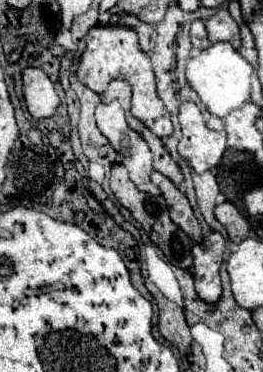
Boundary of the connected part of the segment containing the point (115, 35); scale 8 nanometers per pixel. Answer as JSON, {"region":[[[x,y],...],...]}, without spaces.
{"region":[[[119,24],[117,26],[93,26],[85,36],[85,42],[87,42],[87,48],[81,54],[77,78],[85,86],[95,90],[97,94],[101,94],[113,78],[129,80],[129,84],[133,88],[131,114],[135,118],[139,118],[155,136],[159,136],[159,138],[169,136],[173,132],[171,116],[169,116],[165,104],[161,102],[161,98],[157,96],[153,66],[151,66],[149,56],[139,48],[137,32],[131,26],[119,26]]]}

